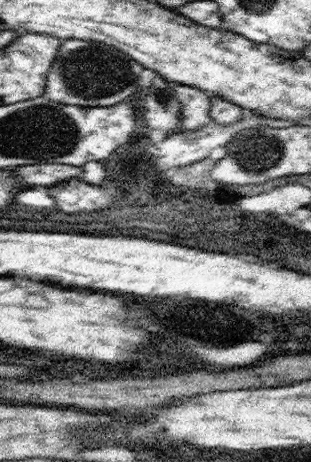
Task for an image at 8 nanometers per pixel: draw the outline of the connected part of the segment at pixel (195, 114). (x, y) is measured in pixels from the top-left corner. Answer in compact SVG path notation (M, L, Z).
M176 84L173 87L175 96L181 103L182 116L178 132L199 130L211 121L211 94L198 88Z

